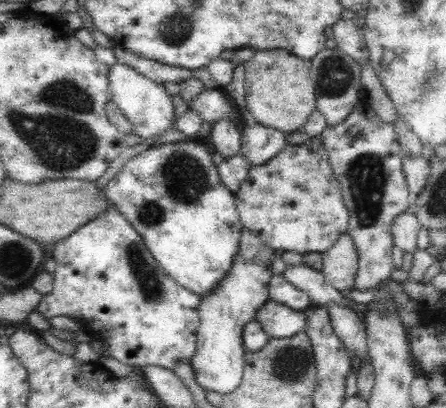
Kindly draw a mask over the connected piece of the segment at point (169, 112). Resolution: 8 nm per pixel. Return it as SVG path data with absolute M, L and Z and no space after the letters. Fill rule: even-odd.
M118 63L110 67L107 77L113 103L124 112L133 126L133 133L137 133L139 139L161 135L174 123L172 97L168 95L163 85L151 81L131 66Z

